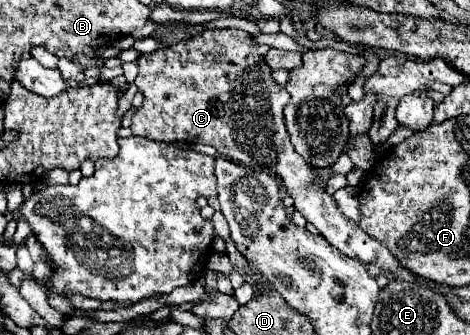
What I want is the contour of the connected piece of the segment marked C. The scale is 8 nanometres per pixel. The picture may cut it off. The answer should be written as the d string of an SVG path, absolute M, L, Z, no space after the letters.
M214 29L214 31L202 31L196 33L194 37L188 37L176 45L164 47L156 53L142 55L138 59L138 77L134 85L138 91L144 95L144 105L132 115L132 133L138 137L146 137L152 141L166 141L166 143L176 143L184 141L188 145L192 143L202 143L214 147L220 155L250 167L250 169L264 169L264 171L274 171L280 175L284 181L290 197L294 199L296 211L300 211L308 223L312 223L332 247L336 247L342 255L364 261L364 263L374 263L380 271L390 271L396 275L396 279L412 283L412 285L424 285L420 277L416 277L412 271L402 267L398 259L388 251L386 245L374 241L366 233L360 231L360 227L346 219L338 207L332 195L326 195L324 187L320 187L316 171L306 163L292 147L286 125L284 125L284 115L282 109L290 101L290 95L272 79L272 71L264 63L268 47L254 43L252 35L248 35L242 29Z

